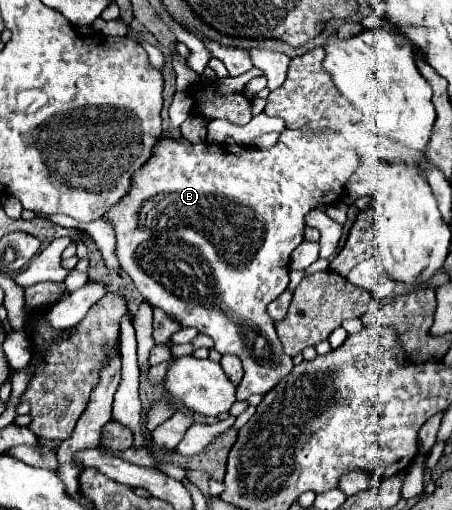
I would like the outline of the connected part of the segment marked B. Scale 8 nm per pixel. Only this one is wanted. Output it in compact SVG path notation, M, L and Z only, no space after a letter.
M284 130L280 134L280 140L274 148L268 150L258 150L258 148L250 148L250 146L240 146L240 144L190 144L190 142L176 142L176 140L168 140L162 138L156 144L156 156L152 156L148 160L148 164L144 164L144 168L140 168L140 172L136 172L136 176L132 176L132 188L130 192L124 196L124 200L120 204L116 204L104 218L114 220L116 226L116 256L120 260L120 266L124 272L130 274L130 278L134 280L134 286L138 288L138 292L144 296L144 300L150 306L162 308L166 314L174 316L174 320L178 320L182 326L194 326L198 328L198 332L208 334L214 340L214 348L220 354L236 354L242 364L244 364L244 378L238 384L238 392L236 398L238 400L246 400L252 394L268 394L284 376L288 376L288 372L292 372L292 358L284 354L282 344L276 336L274 330L274 322L266 312L266 306L276 300L286 288L288 288L288 264L290 264L290 254L292 250L302 242L304 236L304 216L318 204L327 204L328 206L341 200L344 186L348 182L348 178L358 170L360 166L360 156L358 152L344 140L344 136L340 132L322 132L322 134L306 134L306 132L292 132L292 130Z

